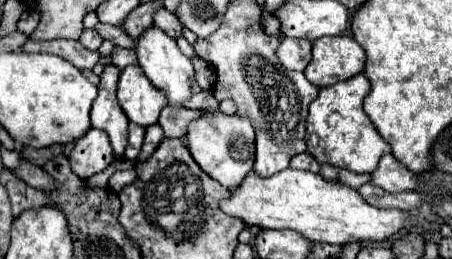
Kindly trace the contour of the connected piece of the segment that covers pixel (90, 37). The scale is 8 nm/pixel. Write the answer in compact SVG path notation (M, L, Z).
M84 30L82 36L80 36L80 44L84 44L84 48L98 50L100 44L102 44L102 38L100 38L100 34L94 32L94 30Z

